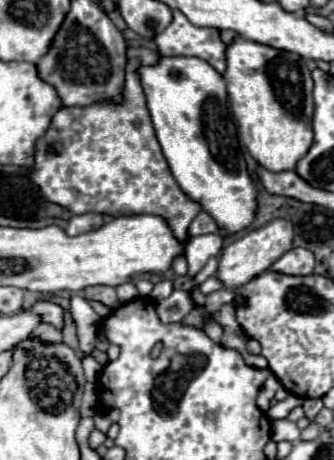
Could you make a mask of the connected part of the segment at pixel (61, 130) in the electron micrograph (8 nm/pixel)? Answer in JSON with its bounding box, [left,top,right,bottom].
[30,48,202,240]

